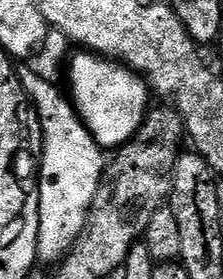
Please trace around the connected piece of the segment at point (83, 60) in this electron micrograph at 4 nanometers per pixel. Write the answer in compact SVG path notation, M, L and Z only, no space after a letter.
M86 50L70 57L71 69L66 69L65 80L71 83L69 100L78 117L104 150L118 150L132 140L149 111L149 89L142 76L124 65Z

